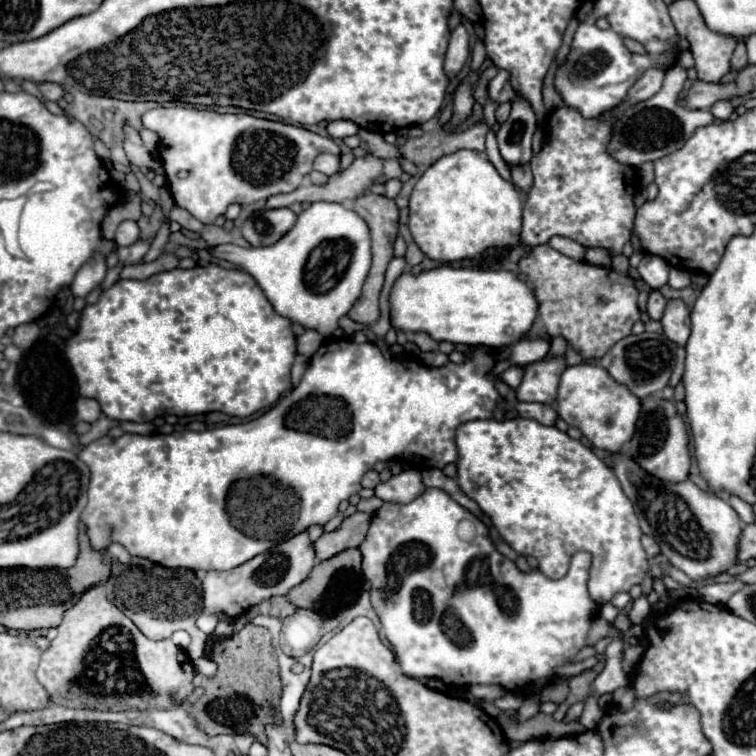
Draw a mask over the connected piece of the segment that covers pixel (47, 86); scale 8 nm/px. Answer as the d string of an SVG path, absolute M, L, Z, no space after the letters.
M41 83L41 85L39 85L39 91L41 91L43 97L49 99L49 101L59 101L59 99L63 97L63 93L65 93L59 83Z

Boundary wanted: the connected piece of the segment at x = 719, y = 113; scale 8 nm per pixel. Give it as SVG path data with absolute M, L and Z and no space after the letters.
M721 99L721 101L717 101L709 111L711 111L717 119L727 121L727 119L729 119L729 115L733 113L733 105L731 105L727 99Z

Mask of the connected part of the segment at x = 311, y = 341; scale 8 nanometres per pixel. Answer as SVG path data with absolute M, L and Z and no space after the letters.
M305 331L301 337L297 337L297 351L305 357L311 357L321 345L321 335L315 331Z

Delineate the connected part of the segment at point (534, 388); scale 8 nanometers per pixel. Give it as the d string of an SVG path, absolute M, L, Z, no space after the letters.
M563 357L543 359L525 367L523 383L517 389L517 397L521 401L537 401L537 403L553 403L557 397L557 385L561 373L567 369Z

